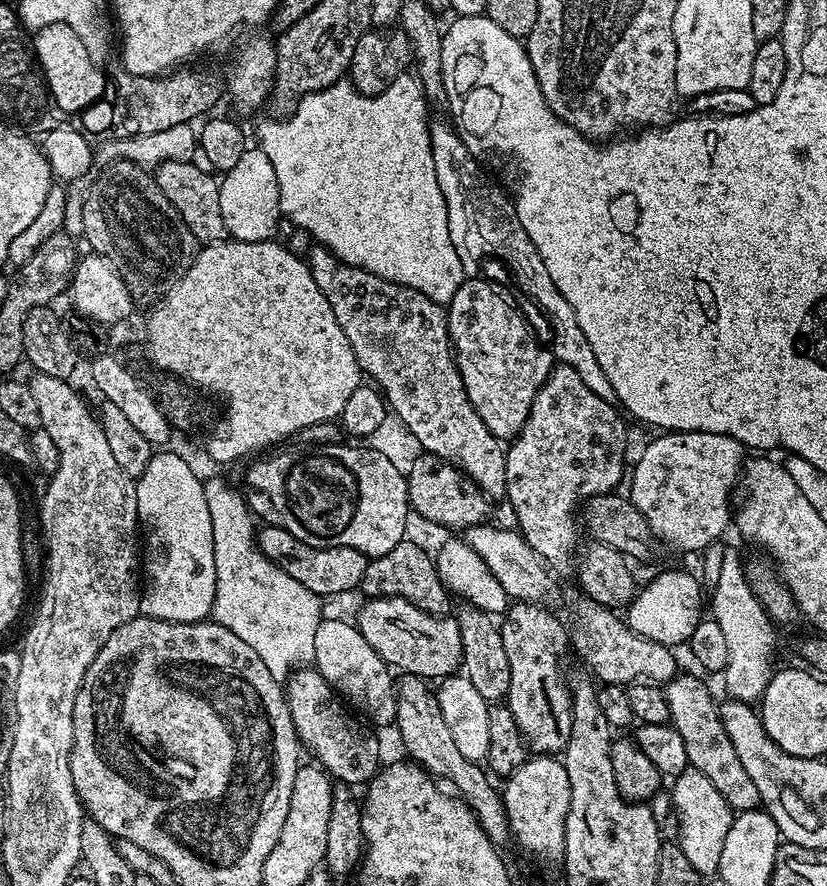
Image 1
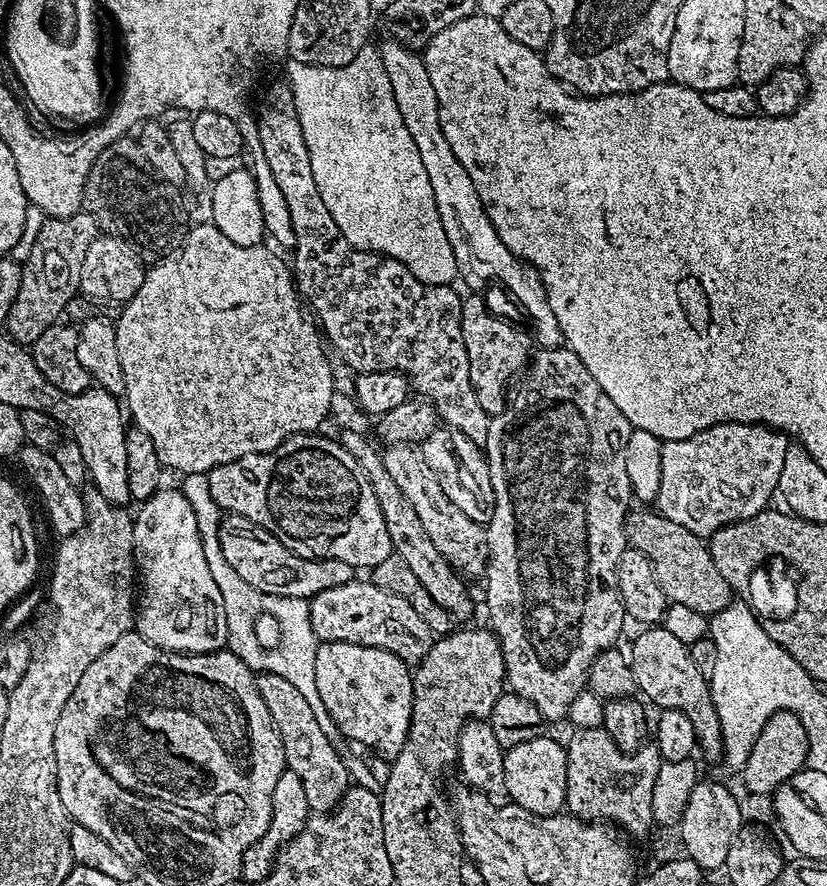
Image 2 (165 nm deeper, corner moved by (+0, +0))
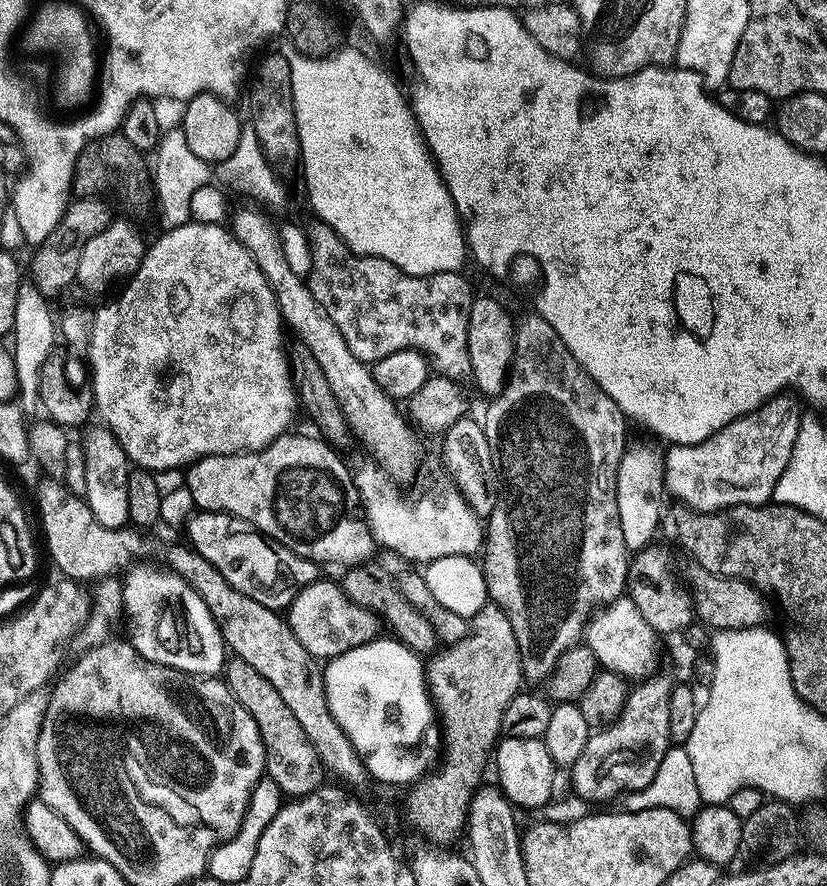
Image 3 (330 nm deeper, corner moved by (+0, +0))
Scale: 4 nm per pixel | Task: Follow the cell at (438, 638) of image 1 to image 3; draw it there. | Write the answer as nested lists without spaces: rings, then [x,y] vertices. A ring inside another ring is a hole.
[[[318,578],[308,584],[294,597],[286,609],[288,629],[302,642],[302,646],[317,661],[327,662],[333,656],[346,654],[364,643],[377,639],[382,626],[373,612],[356,605],[354,600],[342,592],[332,580]]]

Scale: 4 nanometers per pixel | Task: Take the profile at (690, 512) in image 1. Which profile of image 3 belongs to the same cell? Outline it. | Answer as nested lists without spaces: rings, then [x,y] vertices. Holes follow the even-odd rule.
[[[785,390],[771,396],[753,412],[738,417],[722,430],[700,444],[673,444],[663,453],[664,487],[676,495],[681,505],[698,512],[719,512],[722,508],[733,508],[735,504],[766,504],[772,500],[774,486],[782,478],[782,470],[790,462],[794,442],[798,438],[798,426],[802,415],[801,397],[791,396]]]

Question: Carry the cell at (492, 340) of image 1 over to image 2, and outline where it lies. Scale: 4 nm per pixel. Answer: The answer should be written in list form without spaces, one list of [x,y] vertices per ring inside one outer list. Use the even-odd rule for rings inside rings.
[[[465,295],[463,302],[460,321],[462,342],[466,342],[466,354],[470,358],[470,382],[474,386],[474,394],[478,394],[478,403],[482,410],[486,410],[489,417],[493,417],[504,408],[510,385],[517,379],[521,369],[529,363],[530,336],[525,329],[523,332],[522,329],[515,328],[510,321],[503,320],[500,316],[491,316],[482,297]]]

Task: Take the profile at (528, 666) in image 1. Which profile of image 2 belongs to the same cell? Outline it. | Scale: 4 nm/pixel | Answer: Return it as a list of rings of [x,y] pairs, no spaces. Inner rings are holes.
[[[567,346],[558,348],[540,348],[531,357],[522,379],[515,385],[510,399],[504,408],[496,416],[491,417],[488,422],[488,433],[482,451],[488,457],[488,469],[490,470],[490,482],[494,486],[494,514],[486,526],[486,581],[488,585],[484,588],[484,600],[488,603],[488,620],[491,631],[495,632],[504,655],[504,675],[509,689],[522,698],[530,698],[534,706],[544,715],[545,721],[564,720],[571,708],[571,703],[580,692],[585,690],[588,683],[588,672],[591,664],[598,658],[600,652],[613,647],[617,643],[620,631],[624,628],[626,613],[624,603],[620,601],[618,590],[618,562],[622,558],[625,548],[629,547],[628,535],[624,532],[624,521],[634,504],[630,477],[626,472],[626,448],[627,440],[630,438],[633,426],[614,406],[610,394],[594,382],[594,374],[582,366],[582,358],[574,354]]]

